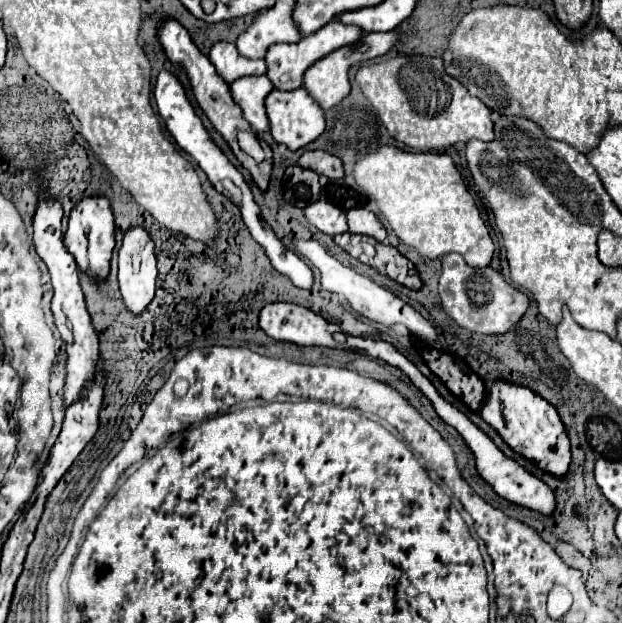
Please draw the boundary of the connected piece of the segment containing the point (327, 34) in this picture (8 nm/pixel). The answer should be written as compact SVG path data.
M335 20L335 22L329 22L325 26L325 30L317 30L315 34L301 38L301 42L297 42L297 44L273 44L265 56L267 76L273 82L273 86L279 90L301 88L303 86L303 74L313 62L325 58L327 54L331 54L333 50L339 50L341 46L353 46L353 44L361 42L361 38L363 38L363 30L359 26L347 26L339 20Z

